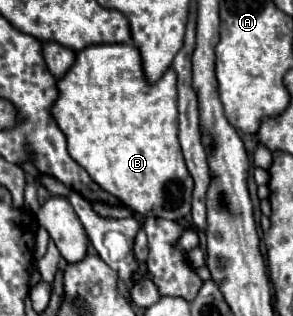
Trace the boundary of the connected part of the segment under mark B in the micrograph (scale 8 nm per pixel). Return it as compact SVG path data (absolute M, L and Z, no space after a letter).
M100 43L76 53L72 67L56 81L58 99L52 105L52 117L66 135L70 157L80 163L88 175L122 205L138 217L156 217L180 221L190 213L192 177L186 169L178 143L178 109L176 109L176 77L168 69L156 83L146 83L138 49L128 43Z

